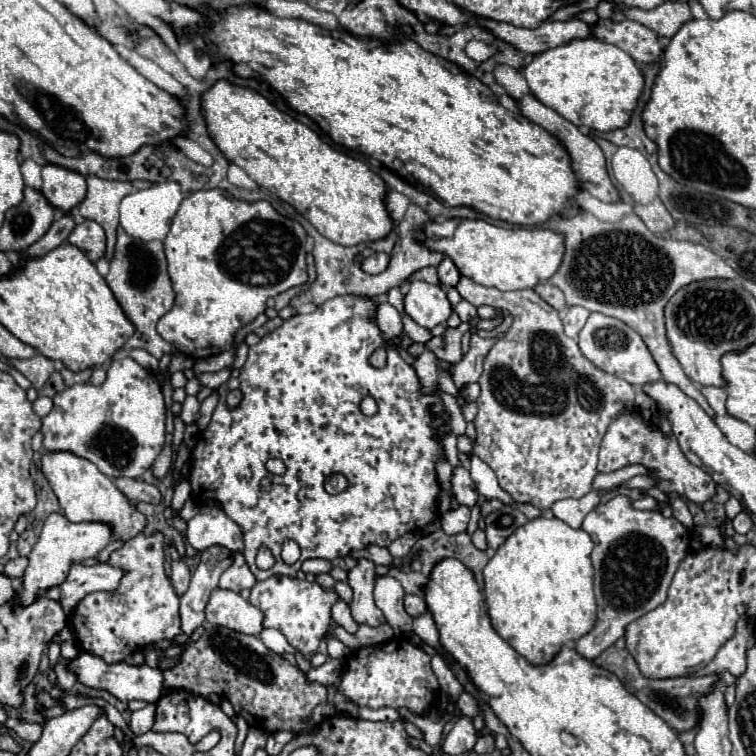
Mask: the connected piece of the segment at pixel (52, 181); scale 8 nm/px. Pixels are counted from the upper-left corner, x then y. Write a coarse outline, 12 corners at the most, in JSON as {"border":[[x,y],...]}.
{"border":[[43,166],[47,202],[69,214],[87,194],[85,178]]}

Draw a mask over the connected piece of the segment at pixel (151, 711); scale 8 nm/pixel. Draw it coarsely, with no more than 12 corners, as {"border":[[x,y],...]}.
{"border":[[155,704],[133,712],[129,728],[145,734],[155,724]]}

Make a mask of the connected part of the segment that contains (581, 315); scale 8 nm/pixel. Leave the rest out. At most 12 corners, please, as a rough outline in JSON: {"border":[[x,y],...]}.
{"border":[[571,306],[563,318],[565,334],[577,338],[589,318],[583,306]]}

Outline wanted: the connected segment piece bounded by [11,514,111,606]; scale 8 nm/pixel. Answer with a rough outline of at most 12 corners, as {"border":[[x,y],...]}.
{"border":[[45,520],[11,602],[29,606],[95,558],[111,528]]}

